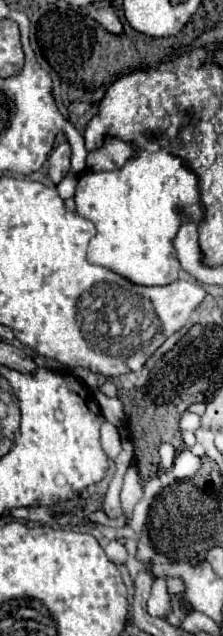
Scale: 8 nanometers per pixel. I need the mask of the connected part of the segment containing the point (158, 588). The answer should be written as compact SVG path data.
M154 578L152 594L148 598L148 614L156 618L166 618L172 612L172 594L168 594L168 586L164 578Z

